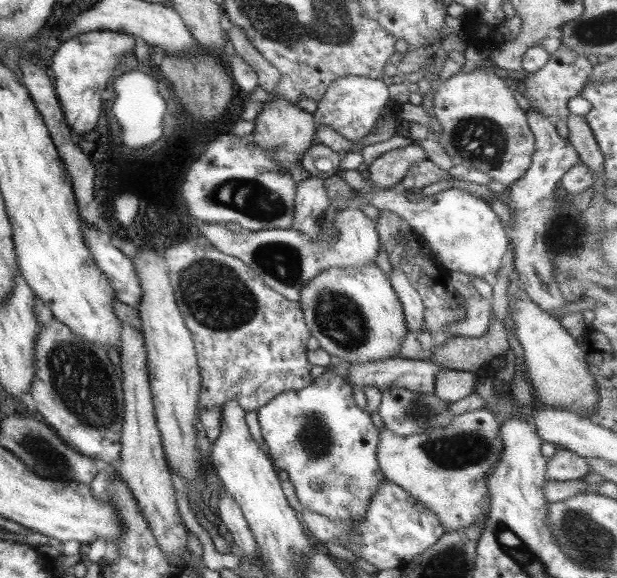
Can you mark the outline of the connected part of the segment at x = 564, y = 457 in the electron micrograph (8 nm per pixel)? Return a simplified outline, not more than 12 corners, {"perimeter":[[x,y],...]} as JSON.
{"perimeter":[[556,447],[546,459],[546,479],[582,479],[589,462]]}

